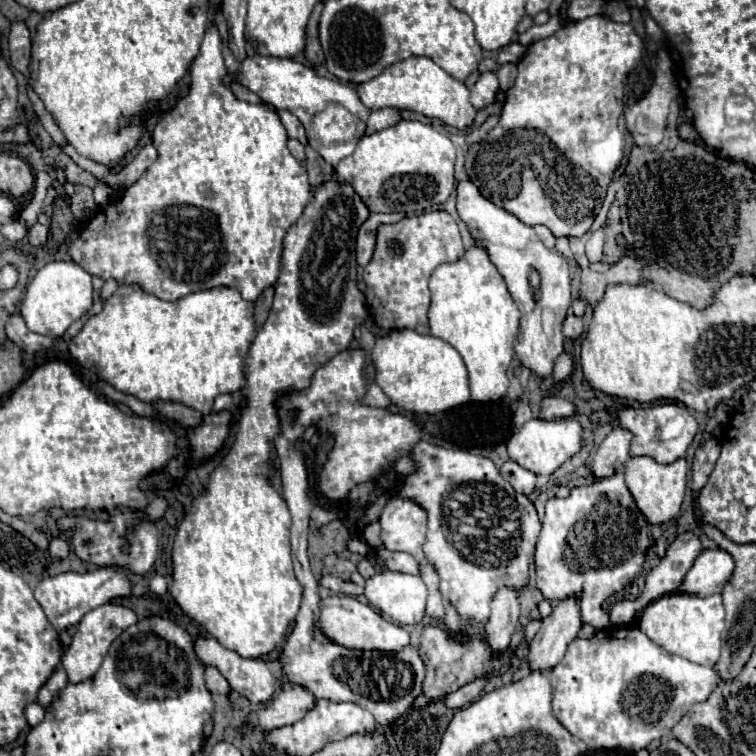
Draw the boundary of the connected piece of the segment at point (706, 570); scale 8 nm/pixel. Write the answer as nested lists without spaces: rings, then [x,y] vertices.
[[[702,550],[696,558],[694,566],[686,574],[682,586],[678,592],[688,594],[720,594],[726,586],[726,582],[732,578],[734,572],[734,558],[722,550]]]

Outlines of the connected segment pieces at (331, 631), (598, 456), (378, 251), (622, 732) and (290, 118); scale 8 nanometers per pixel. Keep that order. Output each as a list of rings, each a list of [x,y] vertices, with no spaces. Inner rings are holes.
[[[344,594],[328,596],[320,602],[320,624],[322,624],[324,634],[328,634],[328,638],[332,638],[334,642],[340,642],[342,646],[356,648],[356,650],[400,652],[404,646],[410,644],[410,636],[402,626],[384,620],[368,604],[362,604],[356,598],[344,596]]]
[[[614,426],[612,432],[604,438],[604,442],[598,446],[590,460],[590,470],[596,478],[606,478],[612,476],[616,468],[620,468],[628,458],[628,448],[630,448],[632,434],[628,430]]]
[[[428,212],[414,218],[404,218],[396,224],[384,224],[378,230],[378,240],[370,264],[364,268],[366,306],[380,328],[410,328],[428,334],[430,290],[428,278],[442,262],[454,262],[464,254],[458,224],[448,212]]]
[[[612,626],[592,638],[576,638],[550,674],[554,686],[552,712],[562,726],[590,750],[620,748],[638,752],[676,726],[688,708],[704,702],[720,684],[714,666],[700,666],[666,652],[640,628]]]
[[[278,110],[278,116],[280,116],[280,120],[282,120],[282,124],[284,124],[286,132],[288,132],[288,136],[300,140],[302,144],[306,144],[306,132],[304,132],[302,122],[294,114],[290,114],[288,110]]]

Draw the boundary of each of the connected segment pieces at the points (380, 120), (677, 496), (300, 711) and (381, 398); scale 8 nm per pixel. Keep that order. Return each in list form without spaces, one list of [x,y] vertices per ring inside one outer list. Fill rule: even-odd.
[[[396,108],[376,110],[376,112],[372,112],[372,114],[370,114],[370,118],[368,118],[368,122],[366,122],[366,132],[364,132],[364,136],[374,134],[376,130],[384,130],[384,128],[388,128],[388,126],[396,124],[398,120],[400,120],[400,114],[398,114],[398,110],[396,110]]]
[[[648,456],[630,458],[626,462],[626,486],[630,494],[634,496],[640,512],[646,516],[648,524],[664,524],[676,518],[680,512],[684,492],[686,492],[686,460],[680,458],[674,464],[662,466],[662,464],[656,464]]]
[[[294,686],[290,690],[278,690],[270,706],[254,712],[250,716],[250,722],[252,726],[262,730],[282,728],[304,718],[316,706],[316,702],[318,702],[316,696],[312,696],[302,686]]]
[[[370,384],[370,386],[366,388],[364,398],[362,398],[360,402],[362,402],[364,406],[372,406],[372,408],[388,408],[388,406],[390,406],[388,396],[380,390],[378,384]]]

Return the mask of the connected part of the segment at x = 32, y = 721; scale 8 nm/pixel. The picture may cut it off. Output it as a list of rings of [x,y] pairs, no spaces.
[[[28,704],[24,714],[26,714],[26,720],[30,726],[38,726],[44,720],[44,708],[40,704]]]

